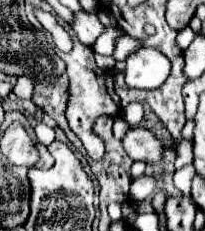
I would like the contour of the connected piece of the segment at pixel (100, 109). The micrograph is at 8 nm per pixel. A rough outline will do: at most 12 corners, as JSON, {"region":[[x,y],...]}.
{"region":[[92,47],[66,56],[68,125],[88,157],[100,161],[104,143],[92,135],[98,115],[118,115]]}

